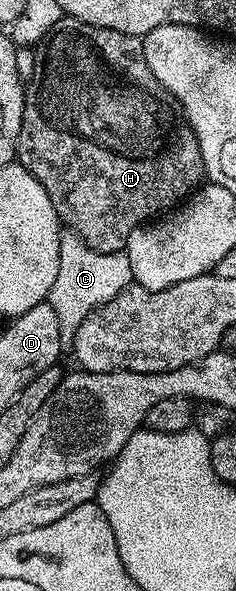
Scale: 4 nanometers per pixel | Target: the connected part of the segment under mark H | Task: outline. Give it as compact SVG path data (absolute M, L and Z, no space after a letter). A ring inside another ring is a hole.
M64 17L64 18L63 18L63 19L62 19L62 20L61 20L61 21L57 21L57 25L53 25L53 29L49 29L49 33L48 33L48 34L47 34L47 35L46 35L46 37L45 37L45 38L44 38L44 39L43 39L43 40L42 40L42 41L41 41L41 42L40 42L40 43L39 43L39 44L37 44L37 46L36 46L36 47L35 47L35 48L34 48L34 51L33 51L33 54L35 54L35 64L33 64L33 65L32 65L32 67L31 67L31 79L30 79L30 75L29 75L29 82L28 82L28 83L27 83L27 84L26 84L26 87L25 87L25 94L24 94L24 96L23 96L23 120L22 120L22 121L21 121L21 133L20 133L20 134L19 134L19 149L18 149L18 152L17 152L17 161L18 161L18 163L19 163L19 164L21 164L21 166L22 166L22 167L24 167L24 168L25 168L25 169L29 169L29 173L33 173L33 177L37 177L37 181L41 181L41 189L45 189L45 193L49 193L49 201L53 201L53 209L54 209L54 210L55 210L55 211L56 211L56 213L58 213L58 214L59 214L59 222L60 222L60 224L62 224L62 226L63 226L63 227L64 227L64 228L67 228L67 229L70 229L70 230L72 230L72 231L74 231L74 232L75 232L75 234L76 234L76 235L79 235L79 236L80 236L80 237L81 237L81 238L83 238L83 240L84 240L84 241L85 241L85 242L86 242L86 243L88 243L88 244L89 244L89 245L90 245L90 246L91 246L91 247L92 247L92 248L93 248L93 249L97 249L97 250L98 250L98 251L100 251L100 252L101 252L101 253L113 253L113 252L114 252L114 251L123 251L123 250L124 250L124 248L126 248L126 246L127 246L127 242L128 242L128 241L129 241L129 233L133 233L133 229L137 229L137 228L138 228L138 227L142 227L142 226L144 226L144 224L146 224L146 223L147 223L147 222L148 222L148 221L151 221L151 220L154 220L154 219L155 219L155 218L156 218L156 217L159 217L159 216L162 216L162 215L163 215L163 214L164 214L164 213L167 213L167 212L170 212L170 211L171 211L171 210L172 210L172 209L174 209L174 208L176 208L176 207L178 207L178 206L180 206L180 204L182 204L182 203L183 203L183 202L184 202L184 200L186 200L186 199L187 199L187 198L188 198L188 196L190 196L190 195L191 195L191 194L192 194L192 192L194 192L194 191L195 191L195 190L196 190L196 188L198 188L198 187L199 187L199 186L200 186L200 184L202 184L202 183L203 183L203 182L204 182L204 179L203 179L203 151L204 151L204 148L203 148L203 147L202 147L202 146L201 146L201 145L200 145L200 143L199 143L199 142L198 142L198 141L197 141L197 137L196 137L196 136L195 136L195 134L194 134L194 133L193 133L193 129L192 129L192 128L191 128L191 126L189 126L189 124L187 124L187 121L186 121L186 118L185 118L185 116L184 116L184 114L183 114L183 112L182 112L182 110L181 110L181 108L180 108L180 106L179 106L179 104L178 104L178 103L176 103L176 102L175 102L175 98L173 98L173 96L171 96L171 94L170 94L170 93L169 93L169 92L167 92L167 90L166 90L166 89L164 89L164 87L163 87L163 86L162 86L162 85L160 85L160 84L159 84L159 82L158 82L158 81L157 81L157 77L153 77L153 73L152 73L152 72L151 72L151 70L150 70L150 69L149 69L149 61L145 61L145 53L144 53L144 52L143 52L143 41L142 41L142 38L140 38L140 36L138 36L138 35L130 35L130 34L129 34L129 33L121 33L121 32L120 32L120 31L118 31L118 30L117 30L117 29L105 29L105 28L104 28L104 27L98 27L98 26L97 26L97 25L89 25L89 24L88 24L88 23L86 23L86 22L85 22L85 21L81 21L81 20L80 20L80 19L73 19L73 18L70 18L70 17Z

